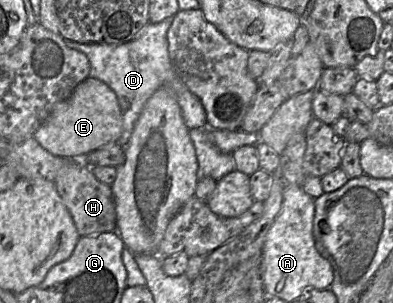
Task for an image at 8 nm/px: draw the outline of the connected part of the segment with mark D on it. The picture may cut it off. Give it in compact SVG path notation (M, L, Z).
M173 17L159 23L148 23L135 37L124 44L83 44L64 39L67 47L84 53L90 62L89 77L101 80L116 94L123 118L123 129L117 144L125 147L133 128L152 94L161 87L174 93L186 126L189 129L208 128L205 109L177 75L168 53L167 32Z

